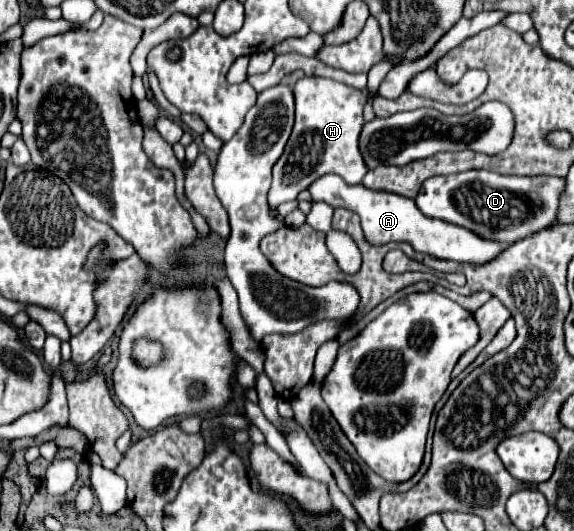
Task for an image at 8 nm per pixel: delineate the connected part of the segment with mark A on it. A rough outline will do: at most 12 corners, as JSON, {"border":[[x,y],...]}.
{"border":[[335,174],[313,200],[357,212],[371,246],[405,240],[417,252],[491,260],[497,242],[427,218],[411,198],[347,186]]}

